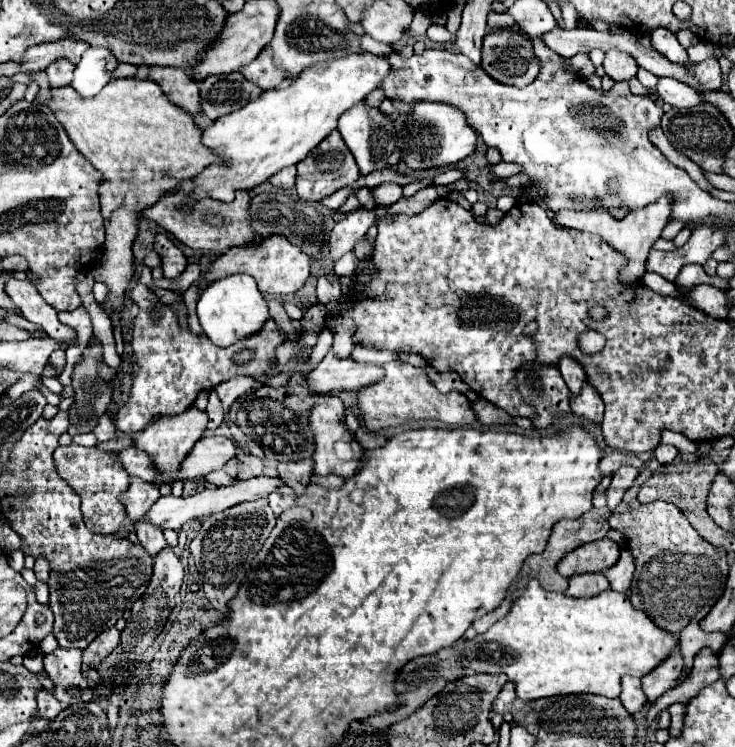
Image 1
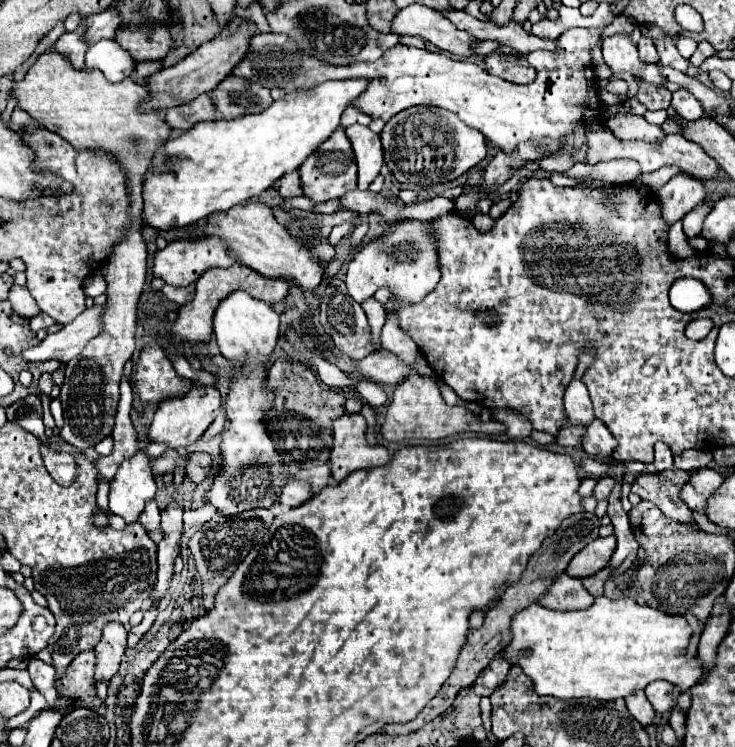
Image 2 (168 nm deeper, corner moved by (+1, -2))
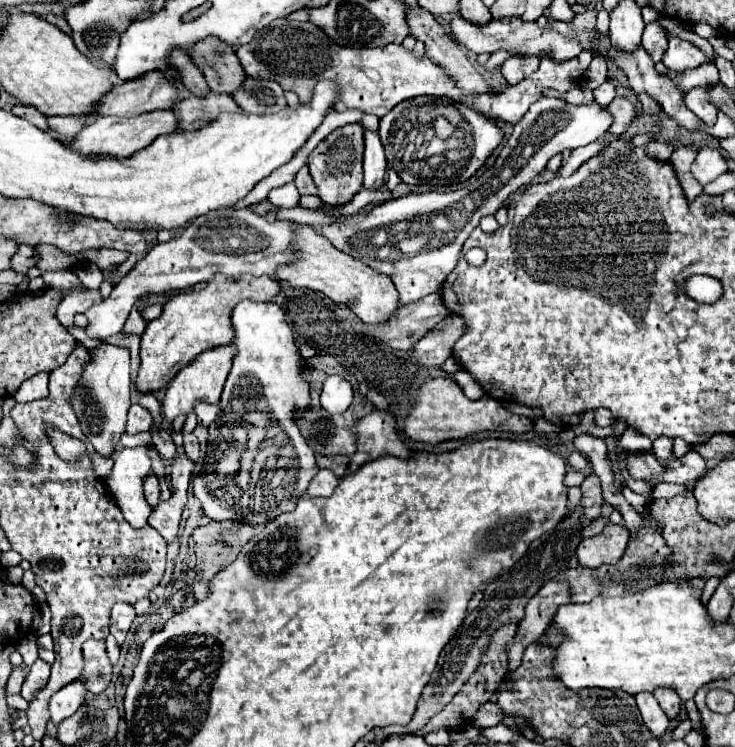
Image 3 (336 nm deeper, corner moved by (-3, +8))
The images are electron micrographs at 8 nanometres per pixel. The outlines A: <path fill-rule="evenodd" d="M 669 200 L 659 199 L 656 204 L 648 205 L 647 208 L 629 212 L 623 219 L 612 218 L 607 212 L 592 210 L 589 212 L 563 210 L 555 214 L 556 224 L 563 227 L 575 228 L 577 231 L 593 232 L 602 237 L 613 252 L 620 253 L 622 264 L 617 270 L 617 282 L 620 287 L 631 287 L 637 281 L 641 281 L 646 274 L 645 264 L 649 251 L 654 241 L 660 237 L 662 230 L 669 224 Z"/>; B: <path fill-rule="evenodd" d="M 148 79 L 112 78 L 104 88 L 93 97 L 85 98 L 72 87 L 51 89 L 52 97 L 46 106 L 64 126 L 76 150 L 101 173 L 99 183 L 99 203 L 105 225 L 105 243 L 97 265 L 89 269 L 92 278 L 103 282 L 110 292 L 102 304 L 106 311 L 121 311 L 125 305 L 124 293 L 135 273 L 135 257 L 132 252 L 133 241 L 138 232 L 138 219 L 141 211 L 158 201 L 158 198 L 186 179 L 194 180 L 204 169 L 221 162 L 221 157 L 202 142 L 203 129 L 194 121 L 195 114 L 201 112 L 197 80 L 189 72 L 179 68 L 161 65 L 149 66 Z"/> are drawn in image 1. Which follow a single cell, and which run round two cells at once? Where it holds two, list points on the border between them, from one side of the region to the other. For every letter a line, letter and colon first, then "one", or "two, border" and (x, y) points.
A: one
B: two, border (148, 79), (153, 80), (175, 104), (194, 115)

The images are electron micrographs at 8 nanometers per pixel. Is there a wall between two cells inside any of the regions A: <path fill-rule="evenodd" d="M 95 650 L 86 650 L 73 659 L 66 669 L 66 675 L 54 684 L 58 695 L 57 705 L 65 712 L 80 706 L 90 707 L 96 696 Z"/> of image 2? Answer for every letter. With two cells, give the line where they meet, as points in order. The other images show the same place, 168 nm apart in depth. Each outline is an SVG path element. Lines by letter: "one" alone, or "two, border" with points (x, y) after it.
A: one

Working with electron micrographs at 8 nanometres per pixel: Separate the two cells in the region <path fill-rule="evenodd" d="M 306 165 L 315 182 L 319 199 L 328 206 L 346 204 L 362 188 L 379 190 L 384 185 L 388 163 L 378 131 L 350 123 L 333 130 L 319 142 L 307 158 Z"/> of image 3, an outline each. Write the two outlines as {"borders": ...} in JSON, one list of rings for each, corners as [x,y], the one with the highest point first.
{"borders":[[[[350,123],[333,130],[319,142],[307,158],[306,165],[315,182],[319,199],[328,206],[346,204],[362,189],[364,180],[364,128]]],[[[364,129],[364,156],[362,164],[364,170],[362,188],[379,190],[384,185],[388,163],[378,131]]]]}

